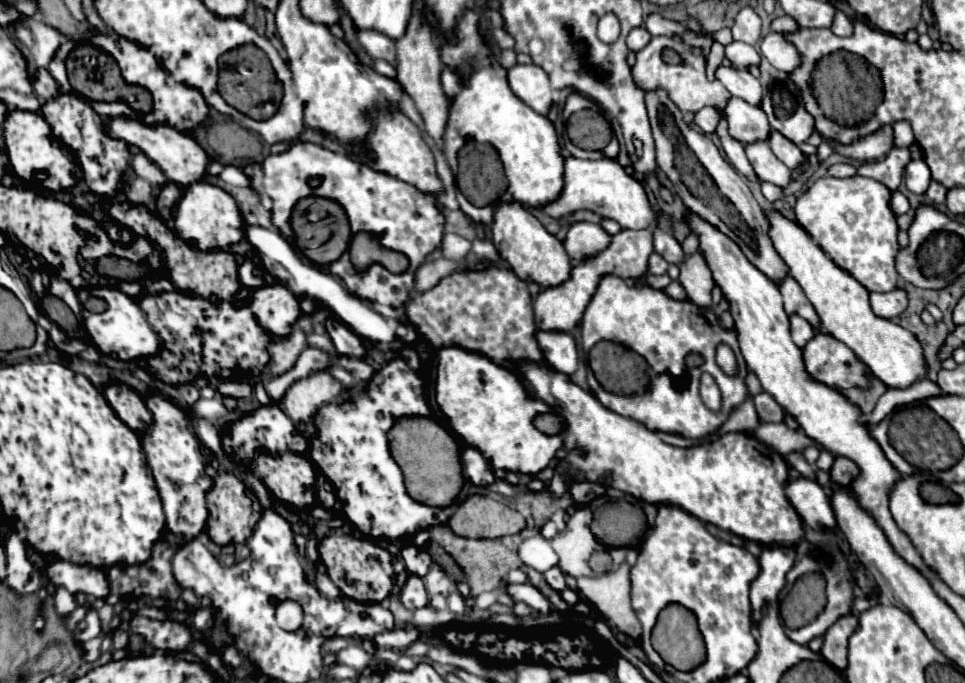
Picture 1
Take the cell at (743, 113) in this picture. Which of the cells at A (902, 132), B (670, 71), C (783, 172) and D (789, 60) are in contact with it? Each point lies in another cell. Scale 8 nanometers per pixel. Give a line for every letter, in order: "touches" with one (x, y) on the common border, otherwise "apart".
A: apart
B: touches (726, 104)
C: touches (757, 141)
D: apart

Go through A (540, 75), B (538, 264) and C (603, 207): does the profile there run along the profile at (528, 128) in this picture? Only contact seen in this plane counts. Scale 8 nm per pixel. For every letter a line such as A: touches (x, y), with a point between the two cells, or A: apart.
A: touches (520, 98)
B: touches (515, 202)
C: touches (563, 185)

